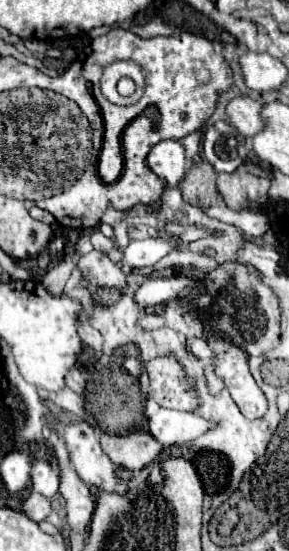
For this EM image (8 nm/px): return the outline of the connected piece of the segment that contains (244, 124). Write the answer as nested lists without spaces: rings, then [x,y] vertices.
[[[235,97],[227,103],[227,123],[231,123],[241,135],[253,137],[259,131],[259,105],[249,97]]]

